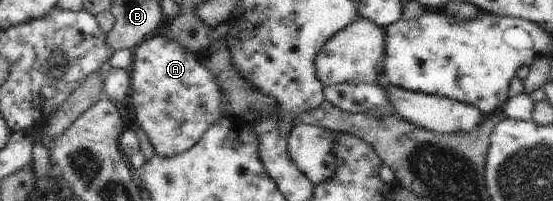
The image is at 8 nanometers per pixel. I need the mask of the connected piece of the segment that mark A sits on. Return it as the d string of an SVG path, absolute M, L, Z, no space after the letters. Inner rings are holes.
M164 28L145 38L132 53L133 63L129 68L130 90L138 125L149 138L154 154L169 158L186 152L225 114L227 102L223 90L217 84L217 76L213 76L213 72L201 64L199 55L188 52L180 43L169 39Z

